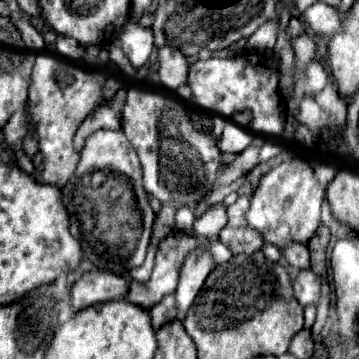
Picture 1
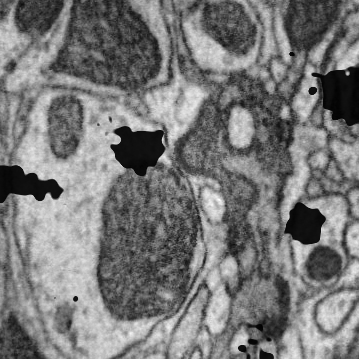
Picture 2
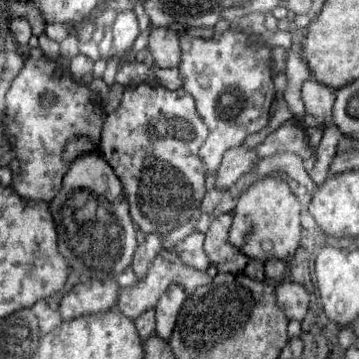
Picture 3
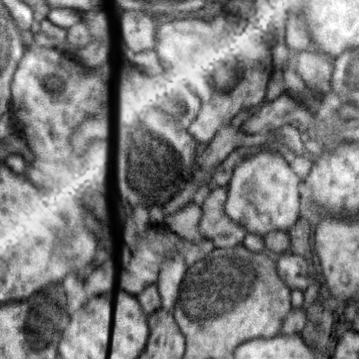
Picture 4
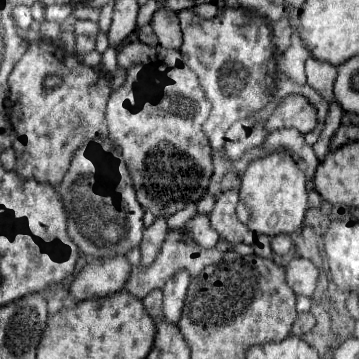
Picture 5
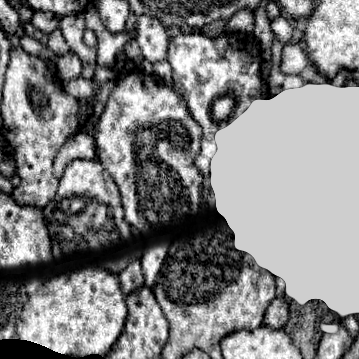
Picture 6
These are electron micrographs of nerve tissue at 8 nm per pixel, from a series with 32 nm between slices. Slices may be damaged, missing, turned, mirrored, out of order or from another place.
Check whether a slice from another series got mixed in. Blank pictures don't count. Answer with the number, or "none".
2

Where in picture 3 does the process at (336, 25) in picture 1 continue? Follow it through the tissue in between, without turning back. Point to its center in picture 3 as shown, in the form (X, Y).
(300, 1)

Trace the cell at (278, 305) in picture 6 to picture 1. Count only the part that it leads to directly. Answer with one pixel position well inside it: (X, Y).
(301, 346)

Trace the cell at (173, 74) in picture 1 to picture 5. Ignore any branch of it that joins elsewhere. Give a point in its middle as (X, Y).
(165, 24)

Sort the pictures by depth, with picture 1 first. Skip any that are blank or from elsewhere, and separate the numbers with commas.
1, 6, 4, 3, 5

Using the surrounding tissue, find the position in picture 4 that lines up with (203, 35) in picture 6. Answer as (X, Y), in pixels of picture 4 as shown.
(199, 19)

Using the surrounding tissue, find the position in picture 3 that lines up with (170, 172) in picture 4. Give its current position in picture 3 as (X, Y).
(179, 198)

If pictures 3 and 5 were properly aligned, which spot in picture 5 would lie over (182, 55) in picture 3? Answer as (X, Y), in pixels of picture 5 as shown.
(183, 33)

